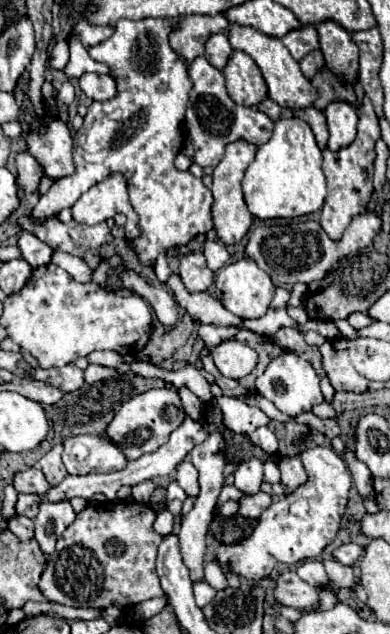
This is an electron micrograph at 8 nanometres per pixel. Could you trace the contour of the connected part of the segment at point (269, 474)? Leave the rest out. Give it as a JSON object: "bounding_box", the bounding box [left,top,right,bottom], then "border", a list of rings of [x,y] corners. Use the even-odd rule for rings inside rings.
{"bounding_box":[264,459,280,483],"border":[[[268,459],[264,463],[264,481],[266,483],[280,483],[280,473],[278,473],[278,467],[276,467],[274,459]]]}

